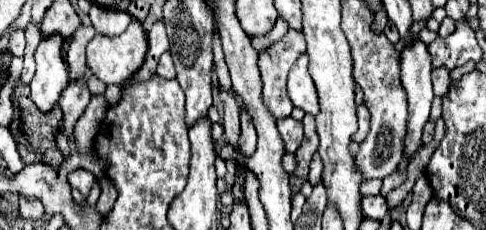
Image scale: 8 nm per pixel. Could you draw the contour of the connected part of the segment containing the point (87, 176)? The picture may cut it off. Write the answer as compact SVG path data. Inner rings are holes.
M77 169L77 171L69 173L69 183L71 183L71 187L73 187L73 189L81 191L81 195L83 195L83 197L87 197L87 195L89 195L89 191L91 191L91 187L93 187L93 183L95 183L95 177L93 177L93 173L91 173L91 171Z

